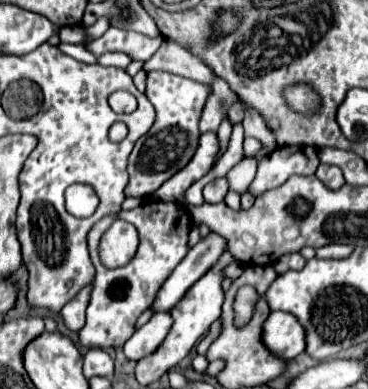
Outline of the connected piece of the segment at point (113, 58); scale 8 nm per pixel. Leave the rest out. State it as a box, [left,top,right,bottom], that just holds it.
[99,53,131,67]

